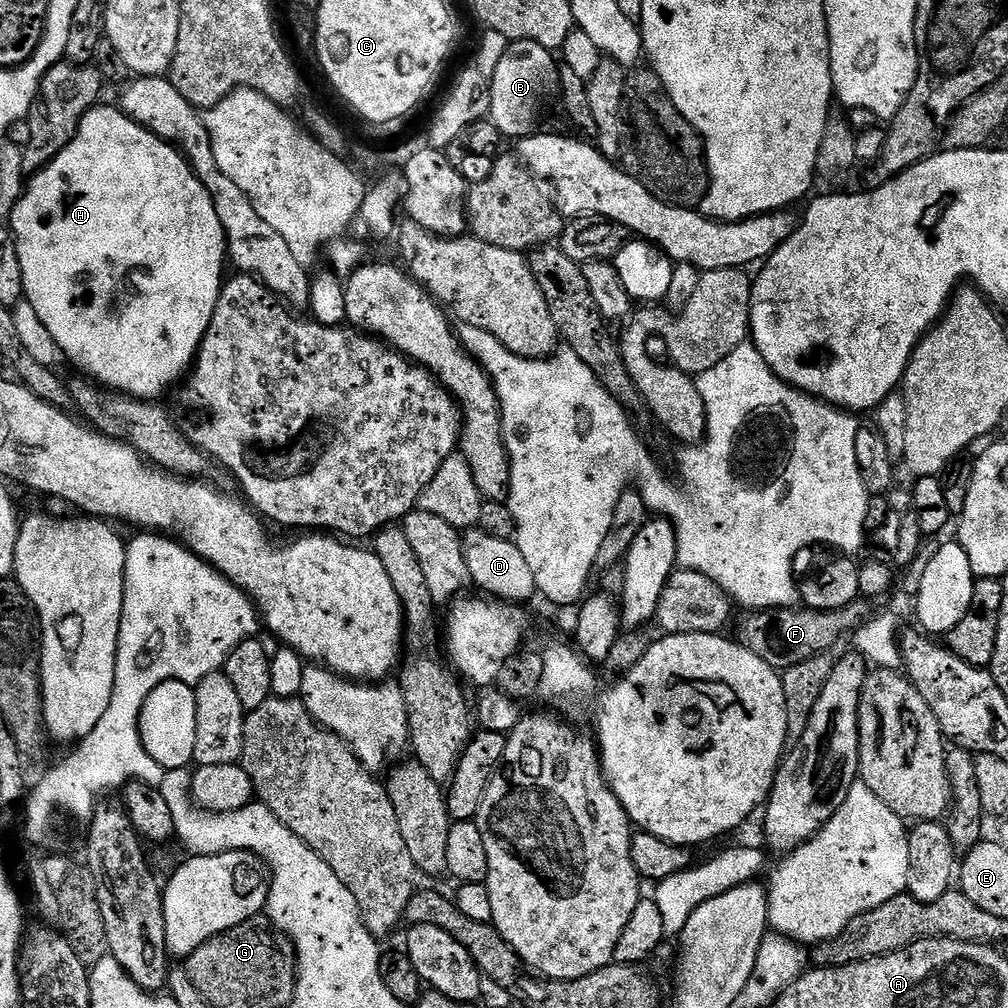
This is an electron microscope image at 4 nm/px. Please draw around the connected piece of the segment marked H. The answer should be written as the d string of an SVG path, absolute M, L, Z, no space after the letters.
M119 107L91 108L80 120L78 134L48 165L35 173L27 181L18 203L10 217L12 237L18 246L18 258L22 262L22 282L24 295L34 306L38 318L42 318L46 330L58 342L63 359L69 360L76 368L81 368L85 377L97 384L125 396L135 396L137 400L155 401L171 384L179 385L191 369L202 338L210 326L214 306L220 297L222 281L225 279L226 241L224 227L214 210L211 194L202 186L200 179L192 173L192 165L180 155L180 149L173 148L167 140L155 136L152 131L132 119Z

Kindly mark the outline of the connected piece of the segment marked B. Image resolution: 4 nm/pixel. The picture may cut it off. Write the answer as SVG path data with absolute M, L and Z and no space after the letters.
M529 40L511 41L502 54L498 66L494 66L494 74L490 78L490 110L488 116L494 126L498 126L501 137L519 138L533 135L537 131L536 123L540 120L540 111L551 96L560 91L560 74L558 60L553 49L538 46L538 42Z

